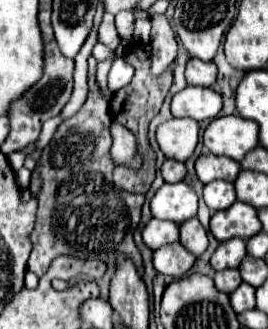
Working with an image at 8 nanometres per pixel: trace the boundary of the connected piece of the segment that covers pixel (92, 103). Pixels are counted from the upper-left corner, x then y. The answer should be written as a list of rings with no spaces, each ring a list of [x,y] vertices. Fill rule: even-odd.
[[[90,57],[88,59],[88,97],[86,103],[80,107],[80,111],[66,119],[64,123],[60,123],[60,127],[56,129],[52,141],[40,151],[40,165],[38,165],[38,175],[40,175],[40,191],[38,191],[38,211],[36,211],[36,225],[30,233],[30,241],[32,241],[32,255],[28,259],[28,271],[36,273],[38,277],[42,277],[48,269],[48,265],[52,263],[52,259],[60,257],[60,255],[70,255],[76,259],[100,259],[106,265],[116,265],[118,255],[126,255],[130,257],[130,261],[134,263],[136,271],[142,275],[144,273],[144,265],[142,265],[142,255],[138,251],[138,247],[134,245],[132,233],[134,227],[140,221],[140,209],[144,203],[144,195],[136,195],[136,193],[128,193],[120,187],[114,185],[112,181],[112,171],[114,171],[114,161],[110,157],[110,145],[112,145],[112,137],[110,137],[110,111],[108,111],[108,101],[102,99],[102,95],[98,93],[98,83],[96,83],[96,59]]]

